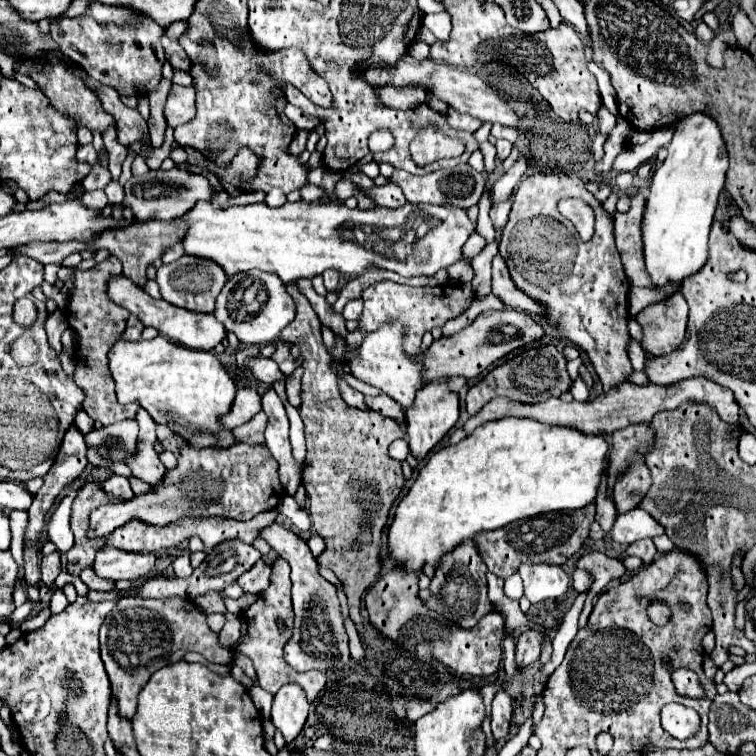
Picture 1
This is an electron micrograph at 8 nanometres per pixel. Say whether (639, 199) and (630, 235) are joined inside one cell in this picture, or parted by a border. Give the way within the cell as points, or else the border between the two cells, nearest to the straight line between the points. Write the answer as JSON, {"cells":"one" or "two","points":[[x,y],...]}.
{"cells":"one","points":[[630,217]]}

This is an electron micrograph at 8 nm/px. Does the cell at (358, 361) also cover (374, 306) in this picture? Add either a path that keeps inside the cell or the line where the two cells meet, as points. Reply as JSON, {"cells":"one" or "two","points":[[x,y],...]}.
{"cells":"two","points":[[348,346],[357,348],[369,333],[376,331],[384,324],[396,322],[403,326],[404,336],[402,336],[402,344],[406,354],[408,354]]}

